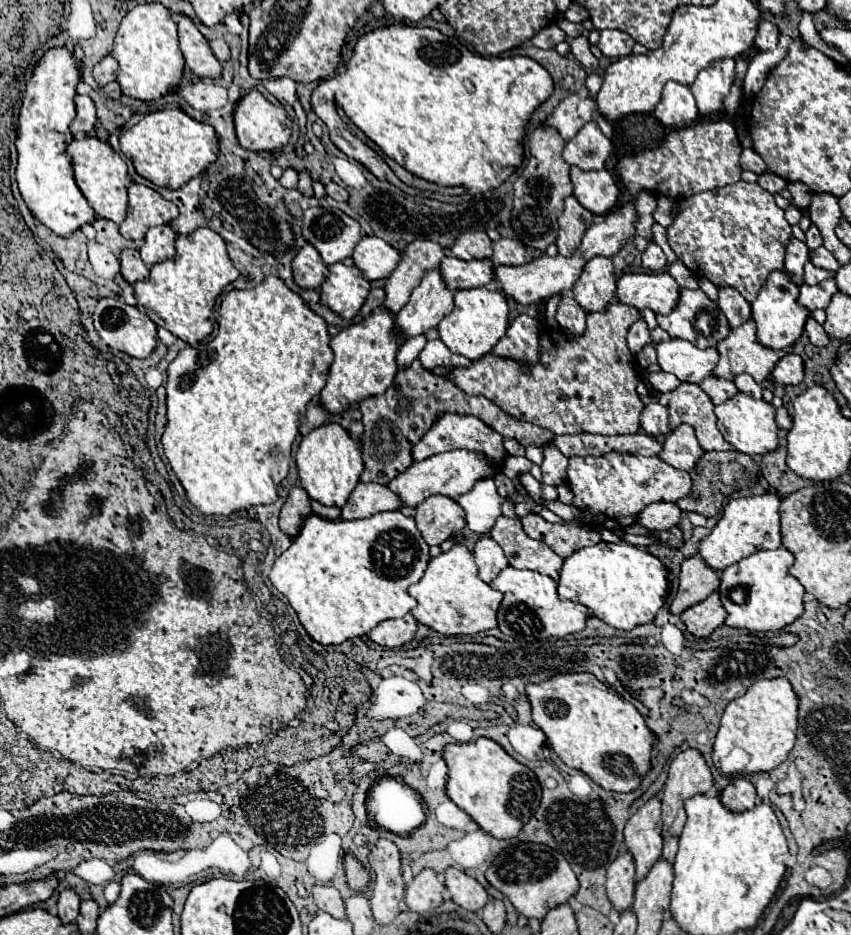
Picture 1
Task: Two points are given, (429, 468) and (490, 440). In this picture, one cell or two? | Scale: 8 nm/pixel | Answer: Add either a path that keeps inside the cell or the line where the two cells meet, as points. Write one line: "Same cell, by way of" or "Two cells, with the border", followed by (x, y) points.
Two cells, with the border (413, 462), (424, 461), (424, 459), (428, 459), (428, 457), (438, 453), (465, 449), (466, 451), (483, 455), (495, 469)

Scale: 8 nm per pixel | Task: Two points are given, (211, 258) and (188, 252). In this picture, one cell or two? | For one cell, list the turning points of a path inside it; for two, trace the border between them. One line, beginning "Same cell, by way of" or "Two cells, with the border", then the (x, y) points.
Same cell, by way of (198, 258)

